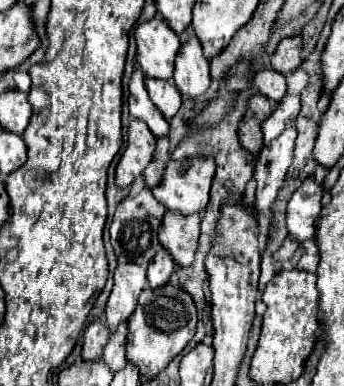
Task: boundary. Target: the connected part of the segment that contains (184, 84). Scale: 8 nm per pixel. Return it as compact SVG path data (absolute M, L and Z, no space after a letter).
M195 35L189 37L187 43L181 43L179 57L175 61L175 85L183 95L199 97L207 91L209 79L209 61L203 57L199 39Z

